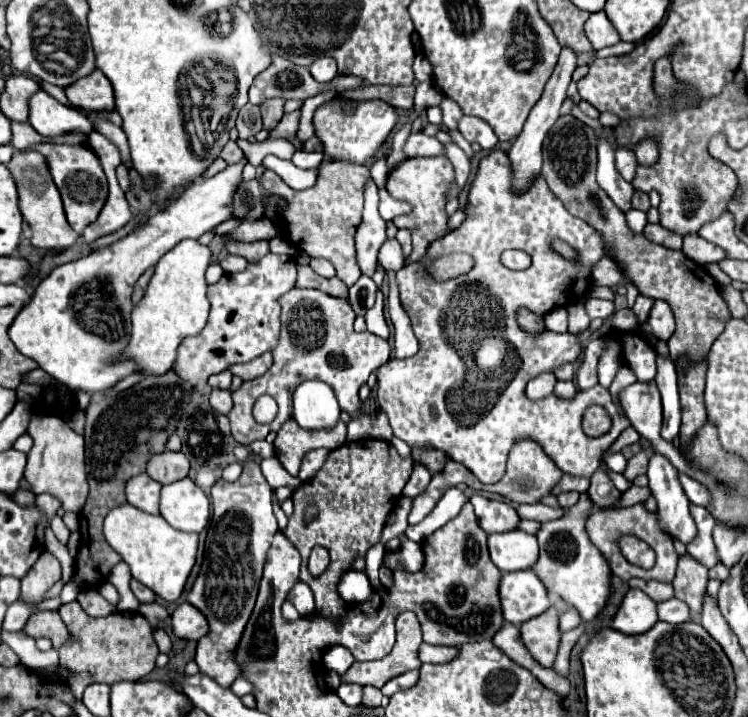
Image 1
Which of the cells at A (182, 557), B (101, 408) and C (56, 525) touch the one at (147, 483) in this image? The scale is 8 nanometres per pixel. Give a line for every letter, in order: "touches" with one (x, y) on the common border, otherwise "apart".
A: touches (142, 510)
B: touches (128, 481)
C: apart

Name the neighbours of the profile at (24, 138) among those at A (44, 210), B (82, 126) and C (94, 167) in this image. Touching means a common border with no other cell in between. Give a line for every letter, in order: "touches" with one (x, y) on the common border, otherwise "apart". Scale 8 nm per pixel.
A: touches (21, 149)
B: touches (39, 132)
C: touches (40, 143)

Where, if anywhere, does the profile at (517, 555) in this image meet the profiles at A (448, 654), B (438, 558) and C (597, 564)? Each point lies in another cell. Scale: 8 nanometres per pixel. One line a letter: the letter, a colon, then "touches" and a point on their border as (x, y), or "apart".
A: apart
B: touches (490, 556)
C: touches (538, 550)

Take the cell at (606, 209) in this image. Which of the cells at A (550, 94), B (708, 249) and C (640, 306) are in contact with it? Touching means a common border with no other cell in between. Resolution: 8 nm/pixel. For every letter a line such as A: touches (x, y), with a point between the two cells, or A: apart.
A: touches (542, 143)
B: touches (692, 259)
C: touches (647, 296)

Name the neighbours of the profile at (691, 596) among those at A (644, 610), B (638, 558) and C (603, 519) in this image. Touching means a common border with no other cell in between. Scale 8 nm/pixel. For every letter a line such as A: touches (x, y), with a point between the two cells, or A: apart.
A: apart
B: apart
C: touches (676, 568)

